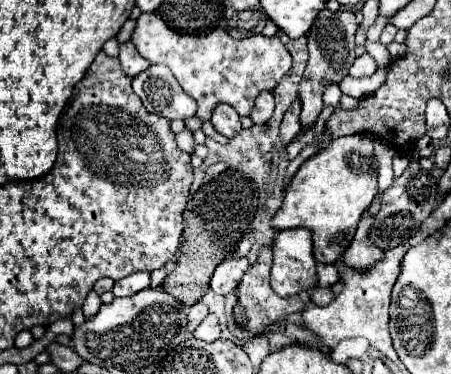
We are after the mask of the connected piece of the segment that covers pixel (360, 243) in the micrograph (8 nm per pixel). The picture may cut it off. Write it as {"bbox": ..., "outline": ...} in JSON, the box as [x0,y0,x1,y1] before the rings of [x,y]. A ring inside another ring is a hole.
{"bbox":[342,212,384,270],"outline":[[[364,212],[356,236],[350,244],[350,248],[344,252],[342,262],[346,266],[352,266],[354,270],[368,270],[372,268],[376,262],[380,262],[384,258],[384,250],[374,248],[372,242],[368,240],[368,230],[370,230],[370,212]]]}

